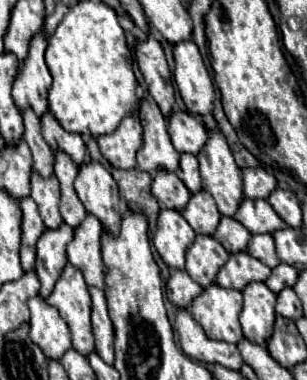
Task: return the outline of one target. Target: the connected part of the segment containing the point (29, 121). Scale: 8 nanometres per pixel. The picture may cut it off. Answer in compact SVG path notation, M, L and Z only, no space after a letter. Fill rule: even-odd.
M27 107L23 111L23 121L25 121L25 133L23 139L27 141L31 155L33 155L33 169L41 175L41 177L49 177L53 175L53 151L47 145L47 141L41 135L41 121L35 115L35 111L31 107Z

